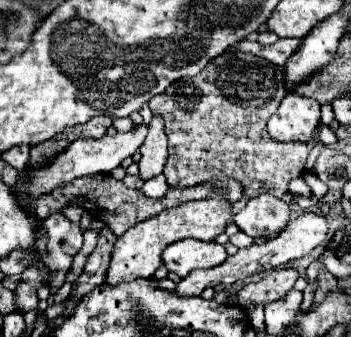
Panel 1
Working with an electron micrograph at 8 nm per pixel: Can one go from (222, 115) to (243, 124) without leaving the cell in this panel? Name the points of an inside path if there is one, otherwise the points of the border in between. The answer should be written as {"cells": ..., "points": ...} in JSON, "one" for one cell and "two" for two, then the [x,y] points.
{"cells":"one","points":[[237,109]]}

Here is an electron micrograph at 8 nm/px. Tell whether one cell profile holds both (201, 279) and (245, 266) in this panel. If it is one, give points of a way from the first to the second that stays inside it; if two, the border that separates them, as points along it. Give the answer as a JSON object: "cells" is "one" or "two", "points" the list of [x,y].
{"cells":"one","points":[[230,272]]}

